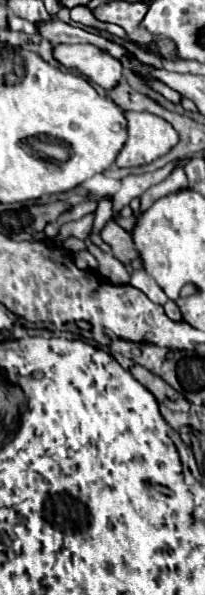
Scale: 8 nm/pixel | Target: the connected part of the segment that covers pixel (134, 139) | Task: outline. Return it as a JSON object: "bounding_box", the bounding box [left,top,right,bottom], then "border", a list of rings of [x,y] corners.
{"bounding_box":[117,111,179,167],"border":[[[125,111],[127,141],[119,151],[117,167],[137,167],[159,159],[163,153],[175,147],[179,135],[167,121],[145,111]]]}

